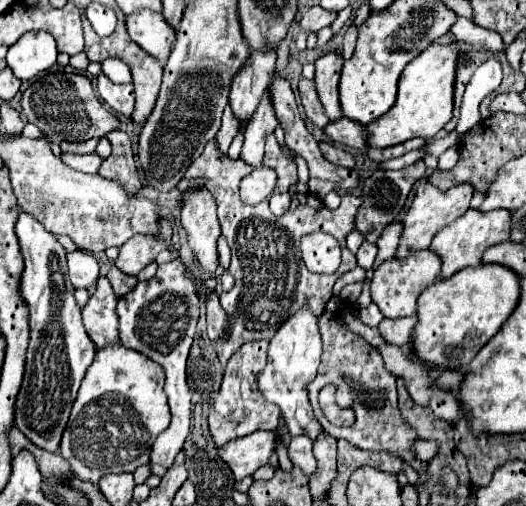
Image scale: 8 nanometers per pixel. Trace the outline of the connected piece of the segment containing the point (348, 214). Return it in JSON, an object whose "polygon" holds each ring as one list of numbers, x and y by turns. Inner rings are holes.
{"polygon":[[211,139,205,145,203,155,195,159,195,163,191,163,185,173,185,179,205,179,203,187,215,197,221,231,231,247,229,273,235,277,235,287,229,293,221,293,221,307,229,317,229,325,227,333,223,333,219,341,213,341,221,365,225,365,243,343,271,339,275,329,279,329,279,325,283,325,283,321,287,321,287,317,291,317,291,313,303,305,309,305,311,311,319,317,325,311,325,303,331,297,335,281,343,273,357,267,355,254,346,247,346,237,353,231,355,213,361,205,359,197,343,195,341,205,337,209,329,209,319,197,309,197,307,193,295,191,291,195,291,209,287,215,271,217,267,201,261,201,255,207,243,205,239,201,239,181,253,169,253,165,249,167,241,159,231,159,227,153,221,155,217,141],[317,231,333,235,342,248,339,269,333,275,325,275,325,281,321,275,309,273,301,259,301,237]]}

